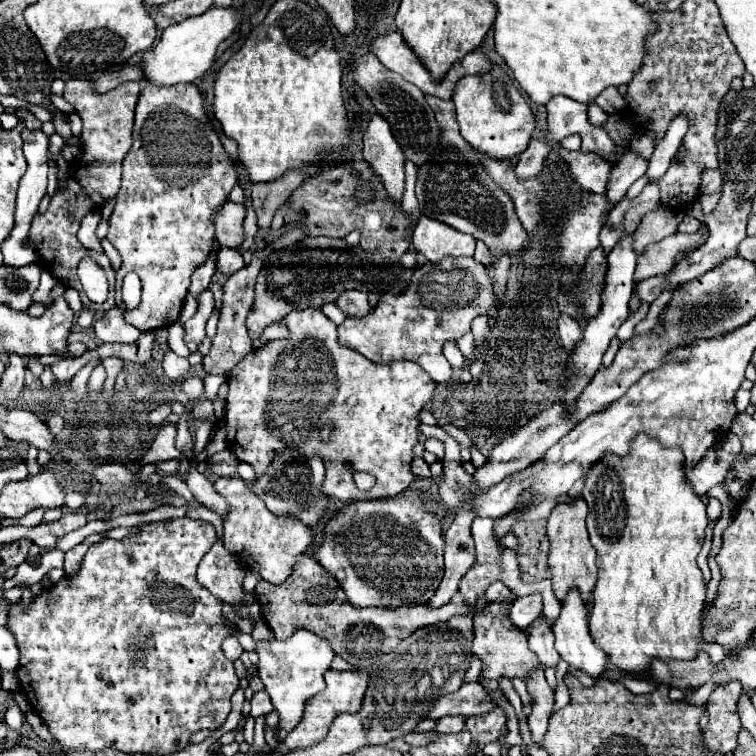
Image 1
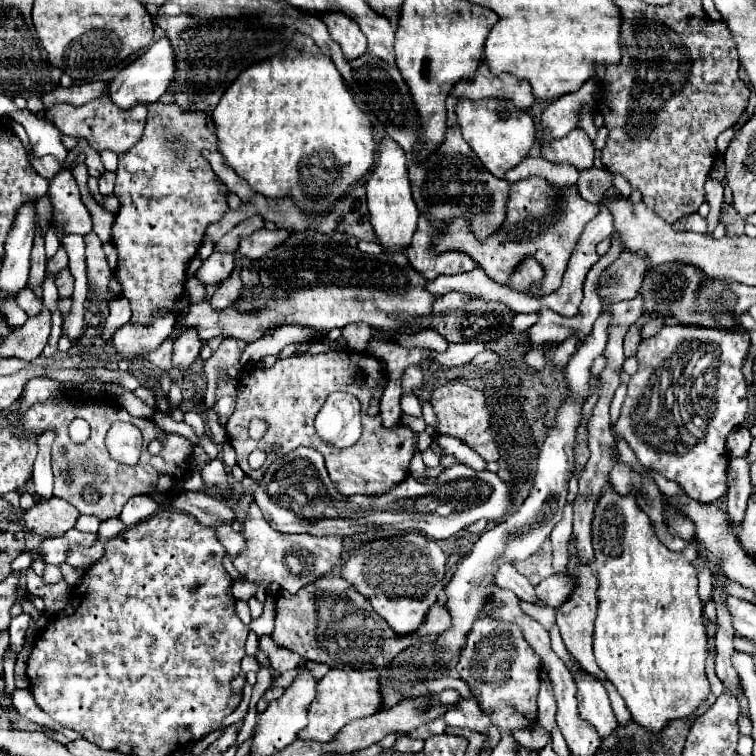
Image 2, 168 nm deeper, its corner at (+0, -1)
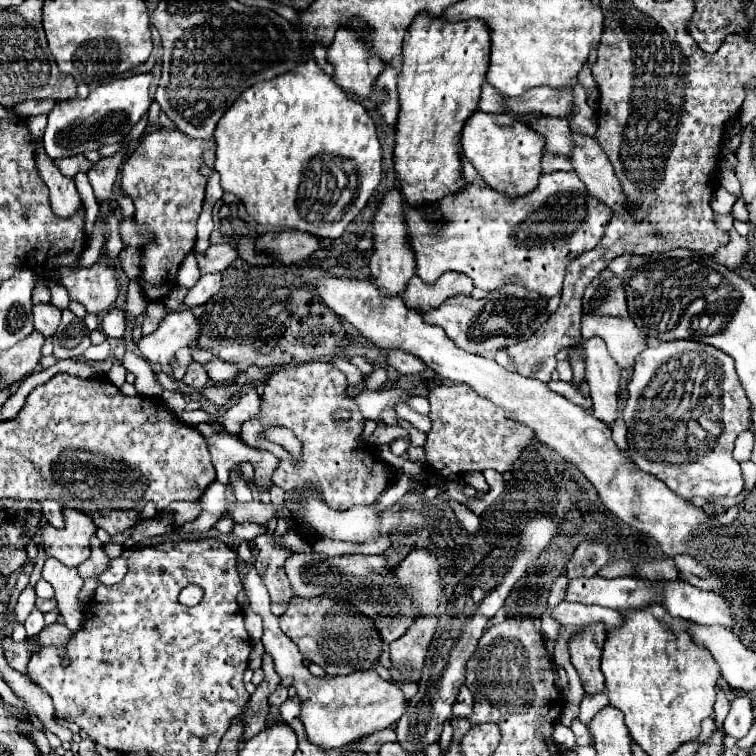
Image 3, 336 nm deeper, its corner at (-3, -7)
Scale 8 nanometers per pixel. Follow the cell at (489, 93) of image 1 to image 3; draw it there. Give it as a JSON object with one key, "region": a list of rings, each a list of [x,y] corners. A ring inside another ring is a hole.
{"region":[[[473,112],[461,130],[461,146],[465,156],[471,160],[475,170],[483,176],[483,180],[499,192],[509,196],[519,196],[531,192],[537,186],[541,176],[541,156],[543,156],[545,138],[525,126],[523,122],[511,118],[509,114],[489,114],[489,112]]]}

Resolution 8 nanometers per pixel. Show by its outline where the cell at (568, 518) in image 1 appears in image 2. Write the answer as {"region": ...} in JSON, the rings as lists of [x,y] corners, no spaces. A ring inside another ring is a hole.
{"region":[[[570,540],[570,562],[566,568],[574,580],[578,582],[578,588],[574,590],[574,594],[570,596],[568,602],[564,602],[558,610],[556,610],[556,624],[560,628],[562,640],[568,648],[568,652],[576,658],[576,662],[590,674],[594,674],[596,678],[604,678],[604,672],[598,668],[596,660],[594,660],[594,652],[592,652],[592,634],[594,634],[594,618],[596,618],[596,608],[598,608],[598,598],[596,598],[596,588],[598,588],[598,580],[594,578],[590,566],[582,566],[578,564],[576,556],[574,556],[574,540]]]}

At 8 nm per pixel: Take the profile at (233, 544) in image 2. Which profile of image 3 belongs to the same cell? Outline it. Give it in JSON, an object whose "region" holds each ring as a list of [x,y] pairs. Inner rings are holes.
{"region":[[[247,564],[247,570],[243,574],[243,588],[247,592],[251,610],[263,618],[263,646],[265,652],[273,658],[275,672],[281,678],[291,678],[291,686],[297,690],[297,696],[301,700],[301,722],[305,726],[307,740],[323,750],[333,750],[333,748],[343,748],[363,736],[369,736],[377,730],[393,726],[401,716],[403,716],[403,706],[405,706],[405,696],[403,692],[383,680],[375,670],[369,672],[353,672],[347,676],[327,676],[327,678],[317,678],[313,676],[305,666],[303,666],[303,656],[297,650],[297,646],[281,632],[279,628],[279,618],[271,612],[271,598],[267,592],[267,586],[257,572],[253,564]]]}

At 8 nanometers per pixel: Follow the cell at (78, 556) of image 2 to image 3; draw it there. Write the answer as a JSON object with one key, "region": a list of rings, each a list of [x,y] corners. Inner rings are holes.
{"region":[[[113,558],[113,560],[109,562],[107,570],[97,576],[97,580],[103,582],[103,584],[117,584],[117,582],[123,580],[125,570],[127,570],[127,560],[125,560],[125,558]]]}

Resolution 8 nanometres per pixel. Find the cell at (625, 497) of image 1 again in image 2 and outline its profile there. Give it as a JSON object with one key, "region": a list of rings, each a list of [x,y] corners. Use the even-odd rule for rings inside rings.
{"region":[[[610,486],[602,494],[594,510],[592,544],[596,550],[594,568],[598,578],[598,616],[594,632],[594,656],[606,678],[624,698],[634,722],[658,734],[670,720],[688,718],[708,696],[710,682],[706,678],[706,630],[702,624],[702,604],[698,598],[698,578],[692,566],[696,558],[694,524],[674,508],[666,510],[666,524],[672,534],[688,542],[684,552],[668,550],[654,534],[648,516],[638,508],[636,496],[618,496]]]}

